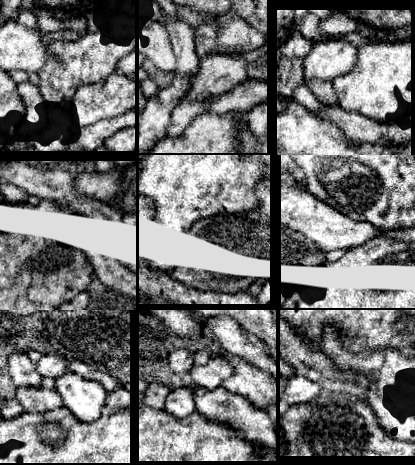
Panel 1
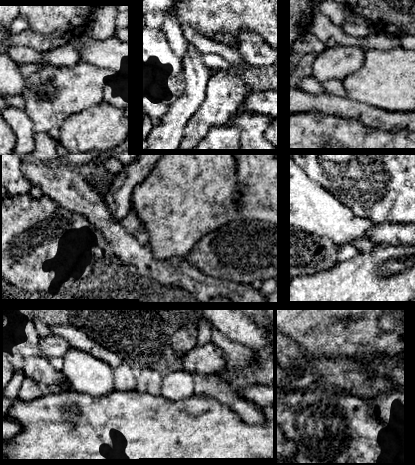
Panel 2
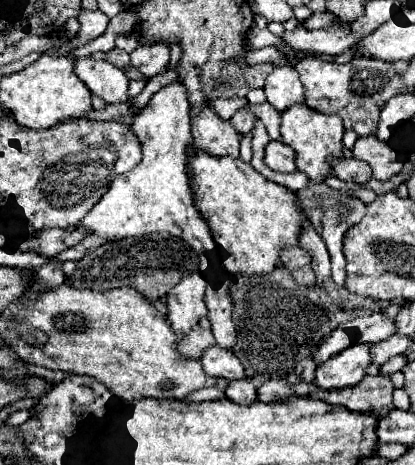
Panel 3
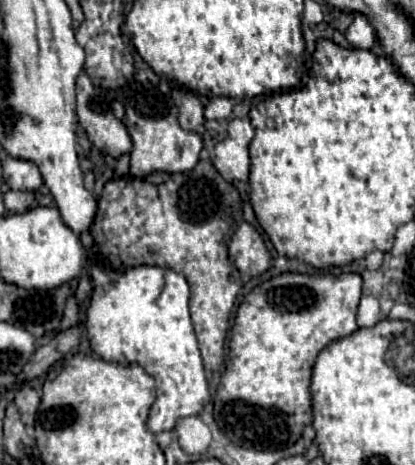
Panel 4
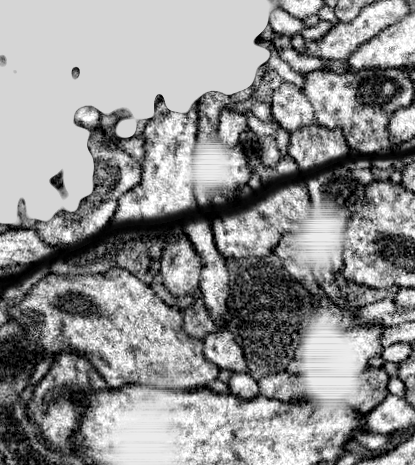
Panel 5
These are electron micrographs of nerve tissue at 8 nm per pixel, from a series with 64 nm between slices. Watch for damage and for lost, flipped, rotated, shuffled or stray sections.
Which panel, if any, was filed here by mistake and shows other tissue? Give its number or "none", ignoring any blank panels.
4

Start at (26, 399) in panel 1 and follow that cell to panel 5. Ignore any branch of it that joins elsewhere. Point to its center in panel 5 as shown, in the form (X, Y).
(397, 353)

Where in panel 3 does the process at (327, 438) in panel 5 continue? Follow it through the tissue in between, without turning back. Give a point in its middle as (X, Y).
(165, 453)

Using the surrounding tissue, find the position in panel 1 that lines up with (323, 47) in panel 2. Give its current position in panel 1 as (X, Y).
(309, 46)

